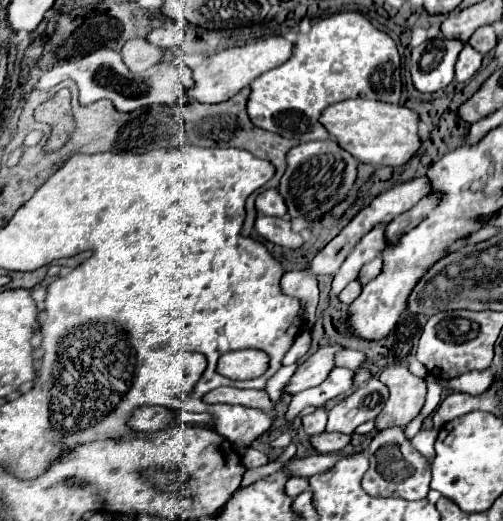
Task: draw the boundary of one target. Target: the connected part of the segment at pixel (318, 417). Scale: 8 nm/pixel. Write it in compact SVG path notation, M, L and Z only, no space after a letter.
M316 409L308 415L302 417L302 427L308 435L316 435L316 433L322 433L324 427L326 427L326 409Z

